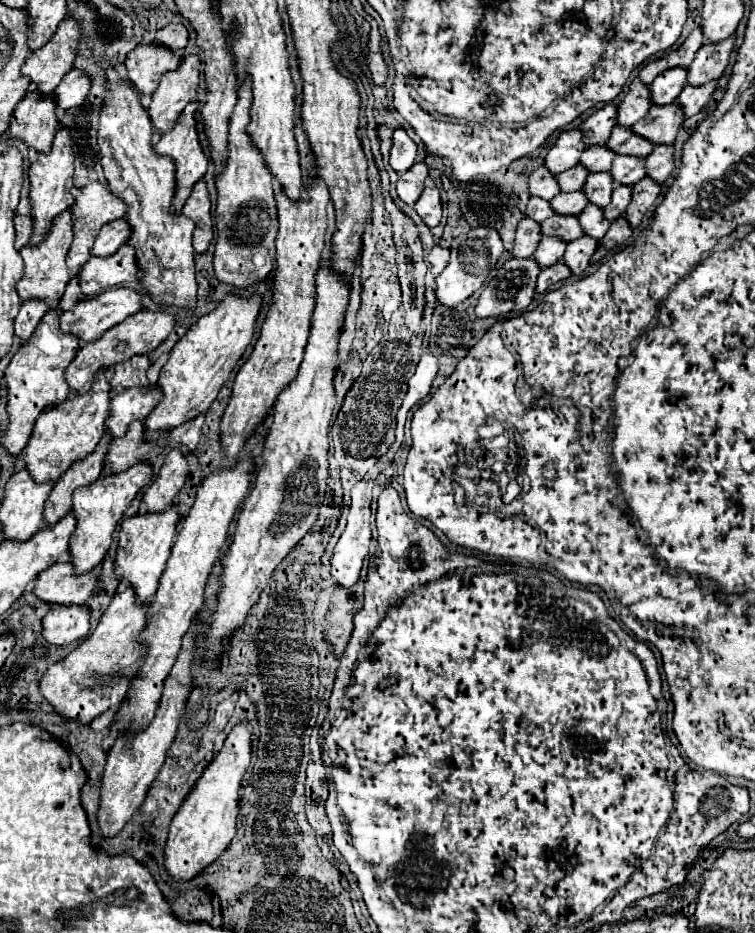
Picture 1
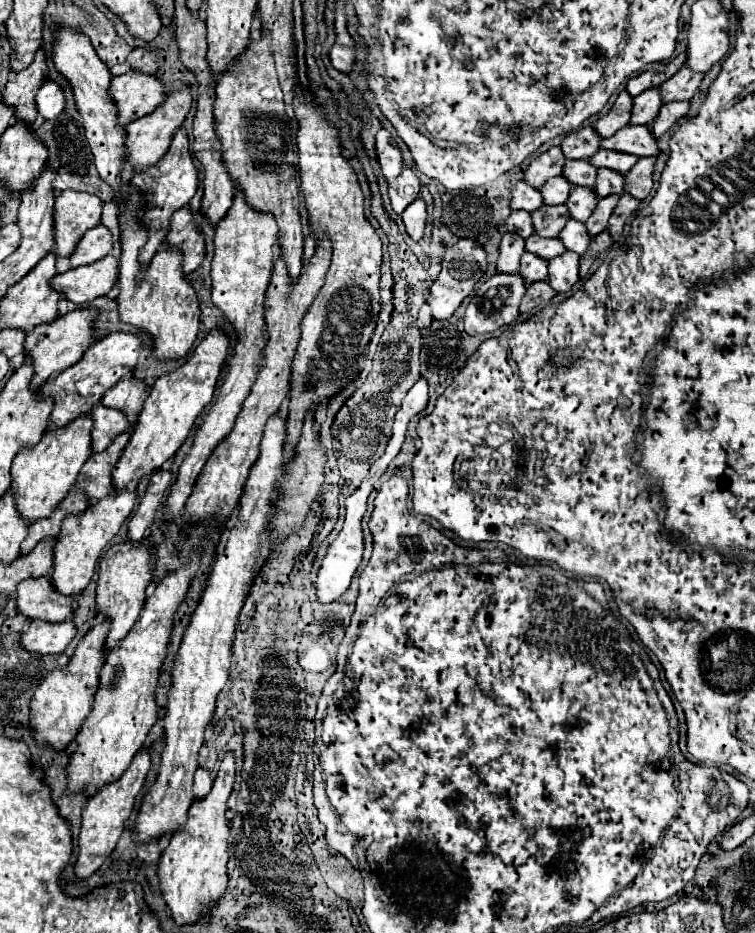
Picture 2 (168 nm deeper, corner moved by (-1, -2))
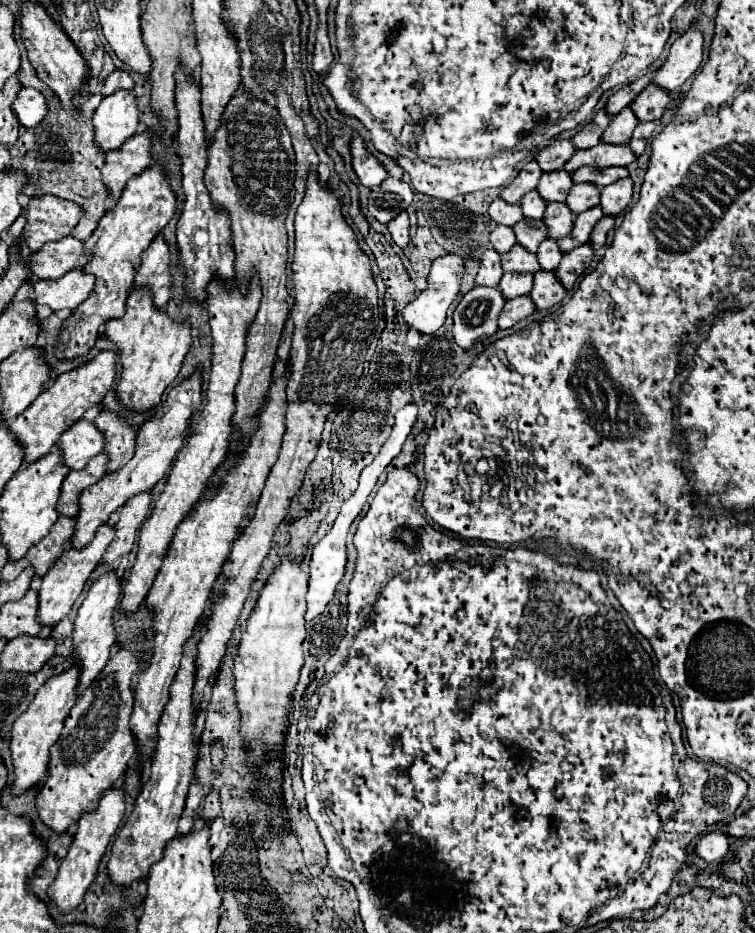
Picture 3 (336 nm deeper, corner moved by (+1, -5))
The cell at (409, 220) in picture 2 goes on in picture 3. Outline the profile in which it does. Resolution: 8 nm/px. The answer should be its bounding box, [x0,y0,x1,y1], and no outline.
[389,211,411,249]

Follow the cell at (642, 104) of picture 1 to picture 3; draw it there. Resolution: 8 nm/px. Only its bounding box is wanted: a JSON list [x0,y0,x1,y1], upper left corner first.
[573,109,613,149]

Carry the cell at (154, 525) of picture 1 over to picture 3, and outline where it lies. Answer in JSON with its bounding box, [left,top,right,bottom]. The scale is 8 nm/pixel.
[73,571,121,695]

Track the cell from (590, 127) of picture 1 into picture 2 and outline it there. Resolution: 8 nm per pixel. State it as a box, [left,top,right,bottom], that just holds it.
[561,128,601,160]

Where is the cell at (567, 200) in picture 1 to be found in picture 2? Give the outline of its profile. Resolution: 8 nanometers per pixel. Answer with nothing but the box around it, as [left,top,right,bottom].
[531,206,569,238]

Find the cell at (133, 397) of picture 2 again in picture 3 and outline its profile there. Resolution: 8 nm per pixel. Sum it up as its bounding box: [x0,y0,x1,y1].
[93,409,135,471]

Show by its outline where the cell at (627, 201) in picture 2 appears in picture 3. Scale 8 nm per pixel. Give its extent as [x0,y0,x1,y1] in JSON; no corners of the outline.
[591,217,615,249]

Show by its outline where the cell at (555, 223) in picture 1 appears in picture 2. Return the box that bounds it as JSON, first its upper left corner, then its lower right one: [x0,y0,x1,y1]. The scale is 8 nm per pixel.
[525,234,563,260]

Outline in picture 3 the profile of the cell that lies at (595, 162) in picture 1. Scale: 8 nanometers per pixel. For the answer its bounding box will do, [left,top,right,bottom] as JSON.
[537,169,575,201]

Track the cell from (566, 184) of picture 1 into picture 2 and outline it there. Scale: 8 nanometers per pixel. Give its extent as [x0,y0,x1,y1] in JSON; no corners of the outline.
[541,176,571,206]

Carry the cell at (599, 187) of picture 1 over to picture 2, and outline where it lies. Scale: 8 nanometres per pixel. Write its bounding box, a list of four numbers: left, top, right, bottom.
[565,186,597,222]

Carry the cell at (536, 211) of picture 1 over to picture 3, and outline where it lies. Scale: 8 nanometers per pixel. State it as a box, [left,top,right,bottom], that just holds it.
[491,225,517,253]

